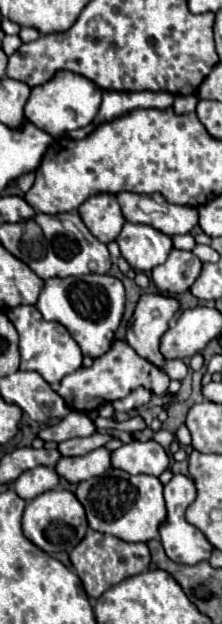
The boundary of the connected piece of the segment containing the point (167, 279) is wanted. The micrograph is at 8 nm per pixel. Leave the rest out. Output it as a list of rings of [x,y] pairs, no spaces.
[[[172,249],[166,263],[152,269],[152,281],[158,291],[168,295],[178,295],[188,291],[190,285],[200,275],[202,261],[192,251]]]

